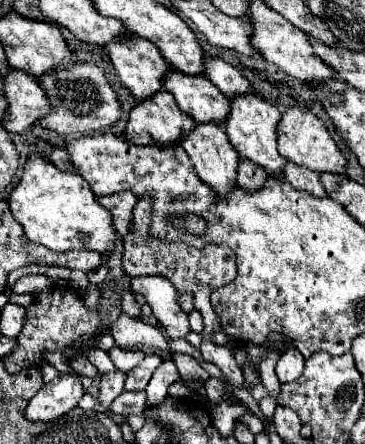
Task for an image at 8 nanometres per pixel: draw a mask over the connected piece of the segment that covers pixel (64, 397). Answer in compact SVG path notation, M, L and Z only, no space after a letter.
M66 373L52 379L52 383L42 385L42 389L32 397L26 407L26 417L32 421L52 421L78 405L84 389L80 375Z

